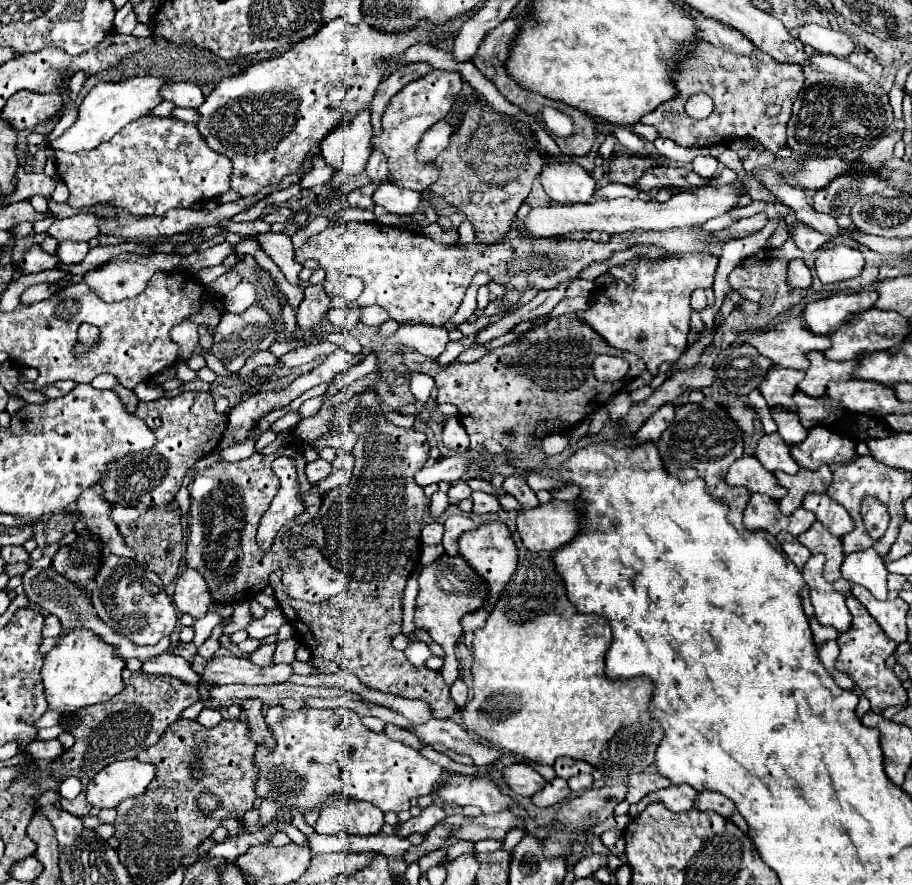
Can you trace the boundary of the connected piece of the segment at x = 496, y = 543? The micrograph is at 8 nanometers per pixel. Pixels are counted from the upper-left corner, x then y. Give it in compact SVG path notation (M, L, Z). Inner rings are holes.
M488 522L488 524L482 524L478 526L476 530L472 532L466 532L462 538L460 538L460 556L464 556L470 564L470 568L474 568L474 572L478 572L478 576L482 576L484 584L488 586L488 600L484 604L484 608L478 608L474 610L472 614L464 616L462 618L462 628L464 628L464 644L466 648L470 648L472 644L472 638L474 638L474 630L476 628L482 628L482 624L486 624L486 616L490 616L494 604L496 604L496 598L504 592L506 584L510 582L510 578L514 576L514 570L516 570L516 546L514 546L514 540L506 528L506 524L502 522Z

